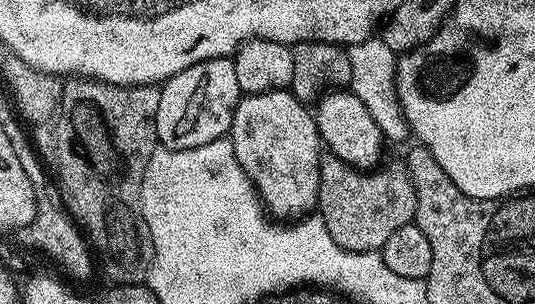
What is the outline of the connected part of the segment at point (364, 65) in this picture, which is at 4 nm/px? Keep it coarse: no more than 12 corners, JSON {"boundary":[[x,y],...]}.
{"boundary":[[381,37],[346,48],[350,92],[388,144],[412,138]]}

